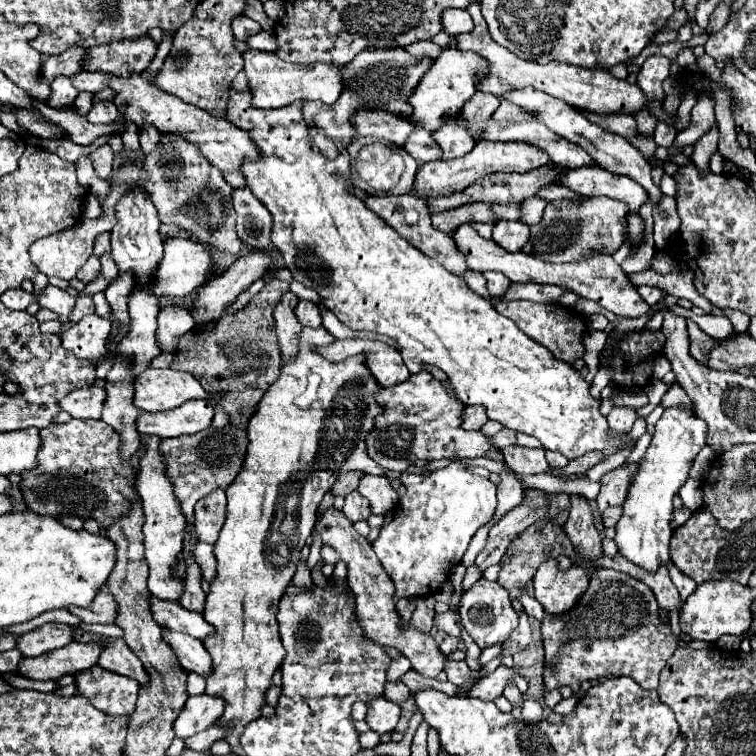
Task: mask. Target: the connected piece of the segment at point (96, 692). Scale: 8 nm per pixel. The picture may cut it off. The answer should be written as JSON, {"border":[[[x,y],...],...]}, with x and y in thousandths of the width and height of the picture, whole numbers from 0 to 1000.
{"border":[[[126,880],[123,885],[112,885],[112,890],[102,890],[99,893],[99,906],[104,909],[104,919],[118,922],[128,938],[134,938],[144,946],[171,946],[179,938],[184,906],[181,906],[181,901],[176,901],[171,896],[144,890],[144,888],[134,885],[131,880]]]}

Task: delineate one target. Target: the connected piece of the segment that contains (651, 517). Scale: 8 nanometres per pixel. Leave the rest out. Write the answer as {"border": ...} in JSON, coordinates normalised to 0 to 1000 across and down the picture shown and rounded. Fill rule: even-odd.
{"border":[[[882,538],[866,562],[861,589],[843,612],[843,626],[835,634],[824,679],[813,694],[813,718],[819,731],[837,747],[866,758],[885,742],[885,713],[890,705],[890,657],[909,636],[911,620],[922,599],[933,591],[935,562],[919,549],[919,541]],[[837,673],[837,676],[835,676]]]}

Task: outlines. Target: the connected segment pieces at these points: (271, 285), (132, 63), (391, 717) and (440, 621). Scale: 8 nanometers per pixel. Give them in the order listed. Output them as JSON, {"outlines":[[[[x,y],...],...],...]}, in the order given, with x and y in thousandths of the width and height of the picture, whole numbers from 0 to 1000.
{"outlines":[[[[361,366],[319,411],[298,417],[287,427],[258,430],[234,454],[229,488],[250,491],[274,520],[298,517],[292,525],[276,528],[276,533],[282,538],[295,538],[303,546],[303,560],[316,567],[327,565],[345,520],[366,501],[372,459],[364,443],[361,409],[377,385],[382,385],[382,374]]],[[[192,46],[171,54],[152,54],[118,65],[112,91],[149,97],[155,102],[187,99],[208,70],[208,57]]],[[[507,919],[504,922],[496,922],[491,925],[488,930],[488,943],[485,943],[485,959],[499,967],[499,970],[509,970],[509,967],[520,967],[525,954],[528,954],[528,933],[509,925]]],[[[607,796],[604,804],[601,808],[591,808],[591,811],[583,811],[583,813],[575,813],[573,816],[573,827],[581,832],[581,835],[586,835],[586,837],[591,837],[591,840],[610,840],[610,832],[607,832],[607,827],[602,824],[602,819],[599,819],[599,813],[607,810],[607,803],[610,798]]]]}

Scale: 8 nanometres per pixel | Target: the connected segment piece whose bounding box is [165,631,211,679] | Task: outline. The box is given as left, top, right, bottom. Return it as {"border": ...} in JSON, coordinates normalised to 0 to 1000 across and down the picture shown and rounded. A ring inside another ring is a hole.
{"border":[[[224,837],[224,848],[218,848],[231,864],[245,888],[263,890],[266,896],[279,893],[279,869],[271,861],[271,853],[258,843],[247,843],[242,837]]]}

